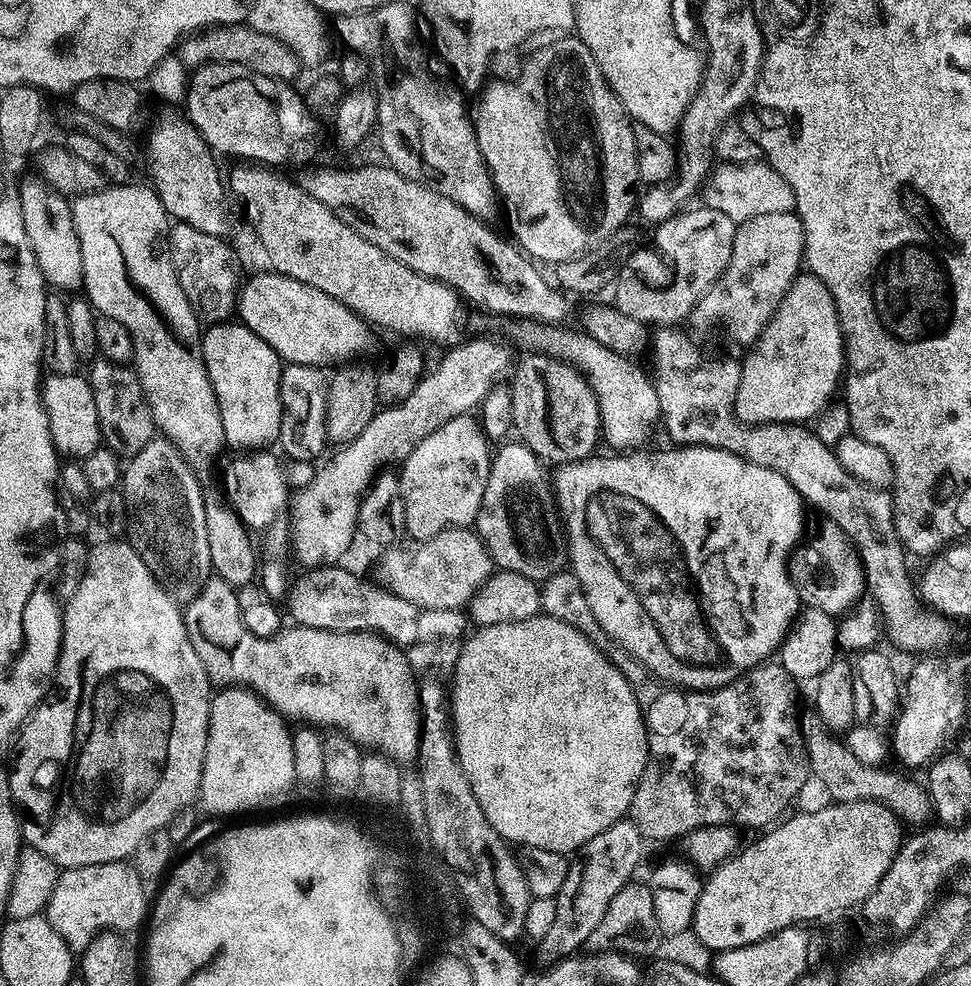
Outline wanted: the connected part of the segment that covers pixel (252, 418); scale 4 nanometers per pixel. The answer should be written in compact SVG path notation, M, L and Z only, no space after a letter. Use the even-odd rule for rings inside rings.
M216 322L203 333L200 346L204 356L204 369L210 378L210 386L216 395L222 418L225 445L232 448L264 450L275 445L280 438L280 369L282 361L275 350L258 334L254 334L243 322Z

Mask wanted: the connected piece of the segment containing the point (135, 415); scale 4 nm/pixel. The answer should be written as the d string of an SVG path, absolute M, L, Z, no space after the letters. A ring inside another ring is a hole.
M96 358L91 361L92 369L86 372L88 389L92 392L92 402L96 411L96 421L100 427L100 440L103 447L115 453L120 458L131 458L137 456L141 449L145 448L154 438L154 425L152 413L149 412L143 396L140 395L140 383L136 378L135 371L131 367L122 364L109 364L103 358Z

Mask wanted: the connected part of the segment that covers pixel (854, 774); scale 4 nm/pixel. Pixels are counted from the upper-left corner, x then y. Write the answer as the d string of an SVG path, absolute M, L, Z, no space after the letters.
M815 715L803 717L801 732L807 746L809 773L824 786L831 801L844 803L878 800L892 809L905 823L922 824L933 817L933 804L928 799L923 781L912 783L910 777L892 772L890 768L866 766L849 752L843 741L838 742L839 739Z

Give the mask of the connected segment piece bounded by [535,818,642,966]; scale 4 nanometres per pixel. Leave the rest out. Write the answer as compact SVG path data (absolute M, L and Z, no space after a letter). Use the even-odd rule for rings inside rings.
M625 818L602 830L602 834L594 834L590 842L578 849L580 860L573 859L569 863L565 882L554 897L554 926L550 926L546 938L535 945L538 963L551 966L579 953L576 951L591 939L592 931L602 918L610 898L633 879L632 864L640 860L640 844L642 845L640 831L634 827L631 819Z

